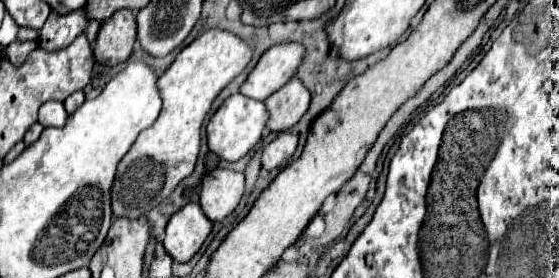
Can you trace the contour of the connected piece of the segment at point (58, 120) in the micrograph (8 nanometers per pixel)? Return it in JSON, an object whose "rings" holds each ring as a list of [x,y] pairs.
{"rings":[[[48,101],[40,107],[38,121],[44,127],[62,127],[66,123],[66,117],[68,117],[68,113],[60,101]]]}

